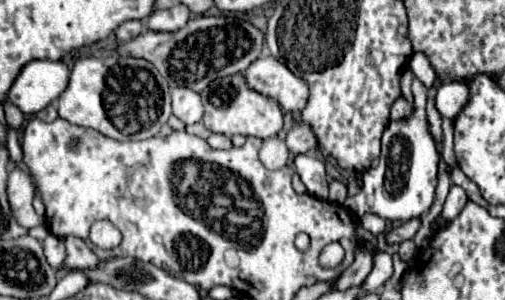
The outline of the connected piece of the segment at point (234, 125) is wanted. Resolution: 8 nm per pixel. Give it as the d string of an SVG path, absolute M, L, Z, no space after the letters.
M234 74L224 76L222 80L214 80L204 92L202 92L202 104L204 104L204 126L210 132L218 132L224 136L256 136L256 138L272 138L282 130L282 112L280 104L274 98L262 96L260 92L254 92L246 84L246 76Z

